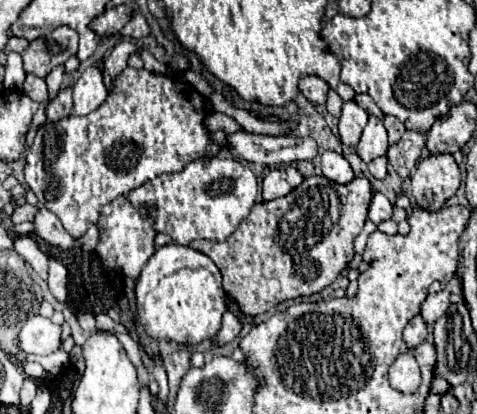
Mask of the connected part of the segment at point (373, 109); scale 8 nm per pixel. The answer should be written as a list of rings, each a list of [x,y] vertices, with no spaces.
[[[356,94],[355,102],[363,108],[369,115],[376,116],[381,120],[384,117],[383,112],[378,106],[372,101],[372,98],[367,94]]]

